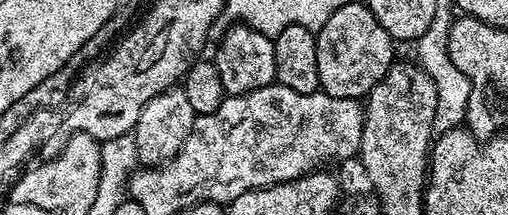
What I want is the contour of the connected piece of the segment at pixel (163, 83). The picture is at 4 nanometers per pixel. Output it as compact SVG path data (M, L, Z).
M133 28L128 30L115 46L117 46L115 51L103 63L95 66L93 69L88 68L76 82L75 87L78 87L78 89L75 97L79 101L58 123L54 131L52 128L50 134L42 142L39 149L42 160L46 161L56 158L65 144L67 144L68 139L76 133L88 134L96 141L102 143L132 132L144 105L161 92L174 88L195 63L195 60L190 57L145 57L145 45L137 45L137 32Z

